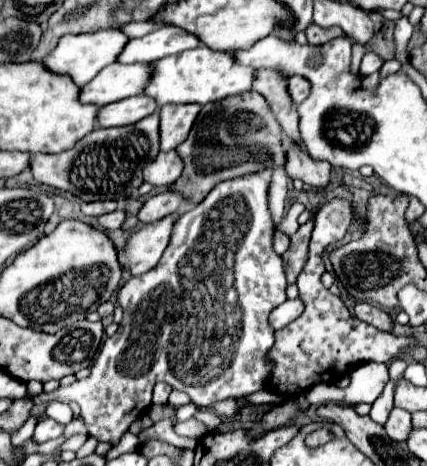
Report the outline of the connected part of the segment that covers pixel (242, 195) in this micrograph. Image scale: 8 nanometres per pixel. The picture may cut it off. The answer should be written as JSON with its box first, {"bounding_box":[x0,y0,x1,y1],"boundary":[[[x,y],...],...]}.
{"bounding_box":[29,174,287,446],"boundary":[[[245,174],[245,176],[233,178],[233,180],[219,182],[205,196],[205,200],[201,204],[197,204],[195,208],[191,208],[185,214],[181,214],[179,220],[175,220],[175,228],[173,228],[169,246],[165,248],[159,264],[151,272],[147,272],[143,276],[137,276],[137,278],[131,278],[127,284],[123,284],[117,290],[117,302],[123,308],[123,320],[119,324],[119,330],[111,338],[107,338],[103,342],[103,346],[99,350],[99,356],[91,366],[91,374],[87,378],[83,378],[83,380],[75,380],[69,386],[59,386],[53,392],[41,392],[37,396],[29,396],[31,402],[33,404],[43,404],[43,402],[53,402],[53,400],[57,400],[57,402],[77,402],[79,408],[81,408],[81,418],[85,422],[85,428],[87,428],[89,436],[97,438],[99,442],[109,442],[111,446],[117,446],[121,436],[129,430],[129,426],[141,416],[143,410],[149,408],[151,392],[153,392],[153,386],[157,382],[167,382],[175,390],[187,392],[191,396],[191,402],[195,402],[199,408],[207,408],[209,404],[219,402],[219,400],[227,400],[227,398],[245,398],[245,396],[249,396],[249,394],[253,394],[257,390],[267,388],[267,376],[271,376],[269,350],[275,344],[275,336],[273,336],[275,330],[269,326],[267,318],[269,318],[269,314],[271,314],[271,310],[275,306],[279,306],[283,300],[287,300],[287,296],[285,296],[287,280],[285,280],[283,260],[273,250],[273,230],[275,230],[275,226],[273,226],[273,220],[271,220],[267,196],[269,196],[269,180],[265,180],[261,174]]]}

